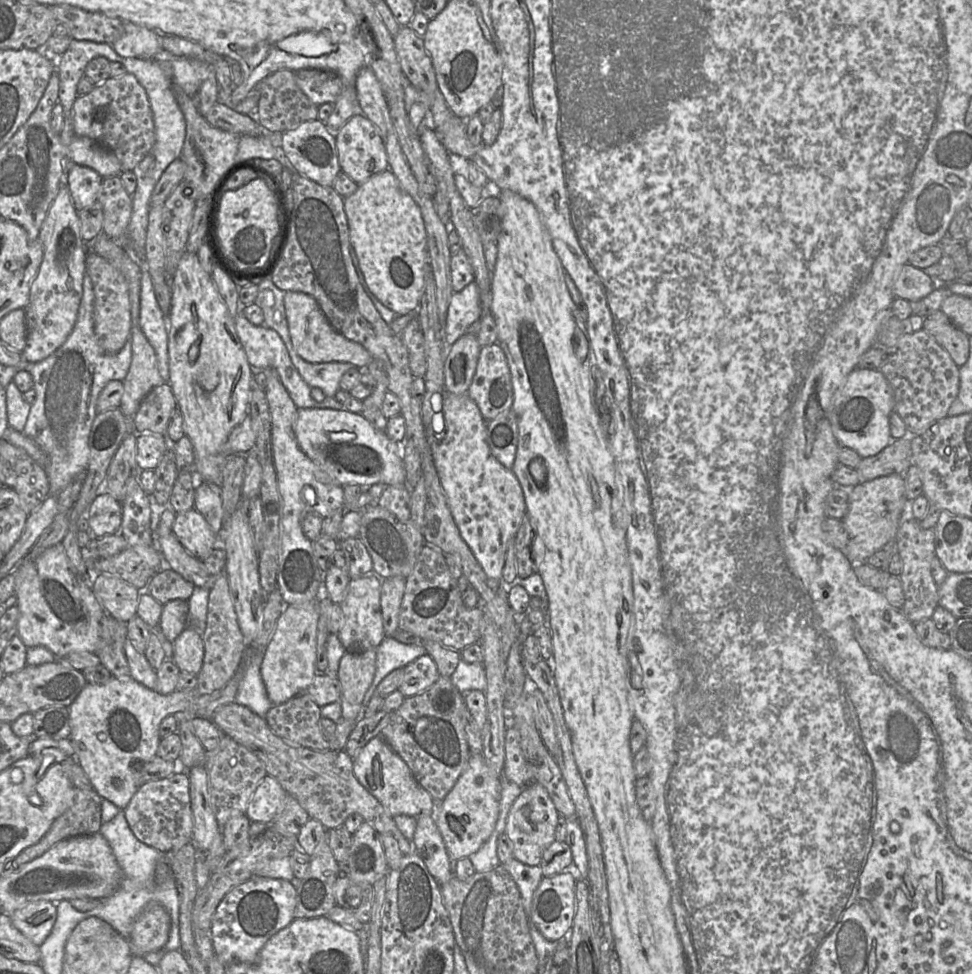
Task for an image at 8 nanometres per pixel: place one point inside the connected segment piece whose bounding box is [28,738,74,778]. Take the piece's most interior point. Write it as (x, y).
(51, 751)

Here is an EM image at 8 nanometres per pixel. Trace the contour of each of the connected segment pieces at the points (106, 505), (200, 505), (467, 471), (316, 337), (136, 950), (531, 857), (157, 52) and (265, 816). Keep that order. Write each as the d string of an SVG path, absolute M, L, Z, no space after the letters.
M107 492L97 495L88 509L93 538L117 534L122 527L122 504Z
M198 481L195 488L194 509L204 517L213 533L218 536L225 522L221 486Z
M444 391L443 396L443 405L442 410L443 419L444 419L444 432L445 436L439 443L434 443L433 447L433 461L435 468L437 470L441 485L445 492L447 498L447 504L453 516L453 519L459 529L460 535L463 540L467 543L470 550L474 554L475 558L477 559L478 563L481 565L483 571L485 572L486 576L490 579L494 579L496 581L502 581L502 572L504 569L505 561L506 561L506 554L510 542L513 542L517 531L523 521L523 518L526 514L526 503L522 488L516 476L514 475L511 469L505 468L491 453L489 445L486 441L486 423L487 421L483 418L478 406L475 402L468 396L467 393L465 394L453 394L447 391Z
M286 291L284 307L293 347L305 361L309 363L346 362L364 371L373 359L360 343L348 340L331 326L312 296L303 292Z
M158 904L145 909L134 922L128 943L133 956L144 956L165 947L170 934L169 913Z
M533 781L525 786L510 808L505 827L505 834L513 843L514 858L529 866L540 865L544 850L555 841L559 815L543 785Z
M124 22L124 29L124 35L111 44L119 56L149 60L165 54L159 32L130 22Z
M267 774L254 792L246 815L251 822L271 824L282 812L287 796L280 783Z

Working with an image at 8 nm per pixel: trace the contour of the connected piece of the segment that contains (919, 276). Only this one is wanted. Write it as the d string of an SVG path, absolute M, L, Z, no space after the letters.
M908 263L901 267L893 284L895 298L908 302L920 301L934 289L933 281L923 270Z

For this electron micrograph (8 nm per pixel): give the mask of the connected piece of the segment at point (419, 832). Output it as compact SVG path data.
M421 813L415 818L416 829L412 841L415 851L441 886L453 876L444 840L431 813Z

